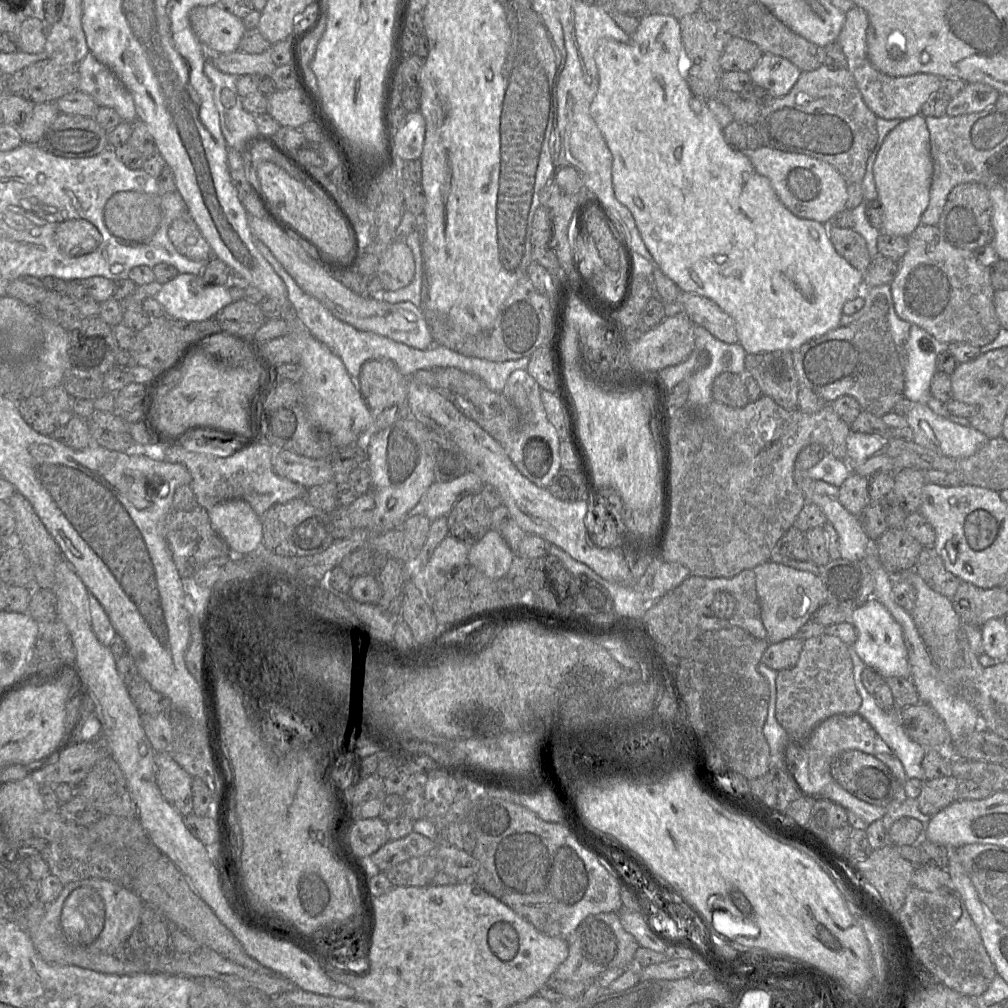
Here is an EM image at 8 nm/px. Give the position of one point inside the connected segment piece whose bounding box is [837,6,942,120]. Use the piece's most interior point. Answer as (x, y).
(888, 97)

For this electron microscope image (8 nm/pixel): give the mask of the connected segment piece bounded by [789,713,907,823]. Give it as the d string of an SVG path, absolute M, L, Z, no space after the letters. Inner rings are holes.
M858 713L852 715L837 714L822 721L812 731L810 736L802 743L797 743L789 751L789 758L792 762L792 777L805 796L823 798L850 810L866 823L881 820L887 809L864 802L845 789L843 789L831 776L830 764L832 759L839 753L846 750L858 750L873 755L884 763L895 778L904 783L907 779L904 767L899 758L892 752L887 744L876 733L872 726Z

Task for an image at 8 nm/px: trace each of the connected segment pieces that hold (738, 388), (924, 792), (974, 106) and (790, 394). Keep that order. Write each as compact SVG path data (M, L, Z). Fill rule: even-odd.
M723 372L718 375L712 384L712 395L714 401L733 408L743 408L750 402L743 374Z
M952 776L925 779L917 797L919 810L932 817L954 801L954 794L959 780Z
M966 83L965 88L952 98L946 109L946 115L978 113L995 105L1001 94L993 87L983 83Z
M792 352L747 354L745 371L755 379L764 396L772 398L785 410L797 409L799 382Z

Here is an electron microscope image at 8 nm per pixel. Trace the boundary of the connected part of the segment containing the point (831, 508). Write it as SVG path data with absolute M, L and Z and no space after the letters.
M795 470L794 479L807 502L816 504L824 513L827 522L836 530L842 559L859 561L865 558L870 539L858 517L849 513L837 498L830 498L815 491L814 480L805 471Z

